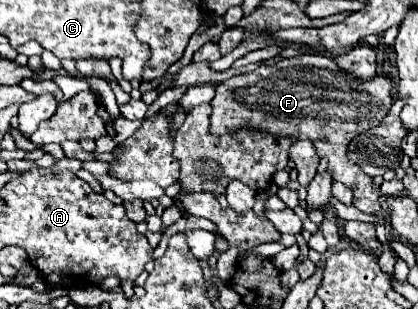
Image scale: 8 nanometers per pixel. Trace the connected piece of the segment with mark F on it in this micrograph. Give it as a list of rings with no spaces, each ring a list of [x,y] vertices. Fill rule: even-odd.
[[[304,54],[298,58],[280,58],[272,66],[260,66],[256,72],[234,76],[216,86],[216,96],[210,103],[214,110],[211,114],[212,132],[214,134],[232,134],[234,130],[238,130],[238,126],[246,124],[246,126],[270,130],[272,134],[280,134],[280,136],[294,134],[296,138],[308,138],[314,142],[318,156],[328,158],[328,168],[332,170],[334,180],[346,184],[354,192],[352,204],[366,214],[378,214],[382,210],[380,202],[378,202],[378,198],[382,196],[380,186],[374,186],[372,178],[368,174],[364,174],[364,170],[360,166],[350,162],[346,154],[348,154],[348,144],[358,134],[362,134],[382,122],[382,118],[388,114],[390,106],[396,100],[394,96],[396,96],[394,82],[384,74],[376,74],[374,78],[362,82],[362,80],[354,78],[352,74],[346,74],[346,70],[340,72],[340,66],[328,56]]]

